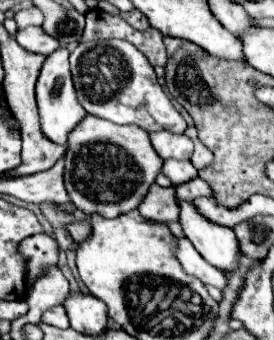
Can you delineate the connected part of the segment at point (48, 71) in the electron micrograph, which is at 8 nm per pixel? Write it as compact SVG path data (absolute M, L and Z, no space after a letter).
M58 48L56 52L52 52L44 60L44 66L42 66L38 82L36 82L36 100L38 100L38 112L40 112L42 132L44 132L44 136L48 136L52 142L58 142L58 144L66 144L68 142L68 134L86 116L84 108L76 100L74 84L72 84L72 78L70 78L68 56L70 56L70 52L66 48Z

